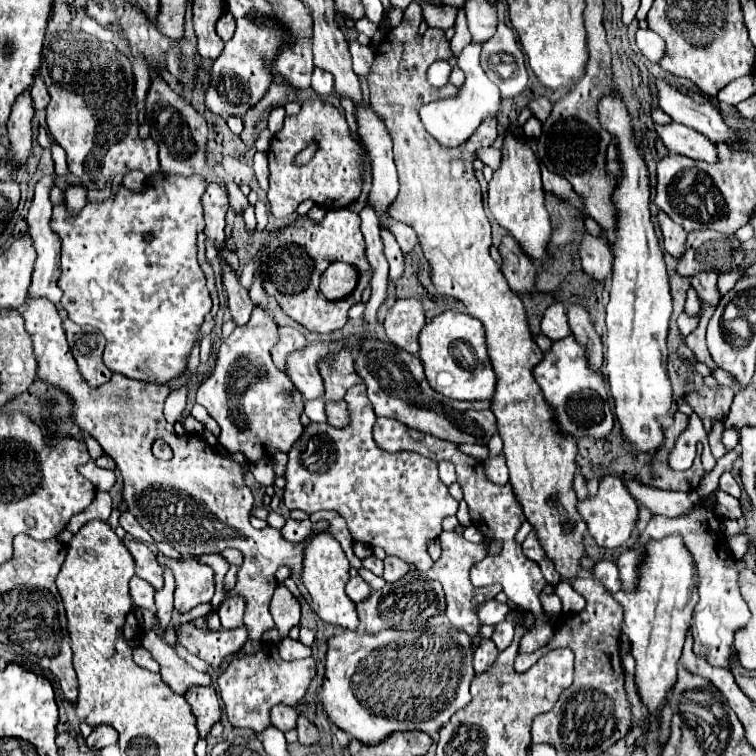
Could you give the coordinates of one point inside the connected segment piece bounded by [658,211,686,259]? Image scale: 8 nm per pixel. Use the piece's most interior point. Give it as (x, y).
(674, 238)

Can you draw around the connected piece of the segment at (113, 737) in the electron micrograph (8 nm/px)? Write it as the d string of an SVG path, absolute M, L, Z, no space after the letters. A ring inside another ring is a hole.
M96 725L90 733L90 737L86 739L88 747L92 747L92 749L102 749L116 741L118 741L118 731L112 729L112 725Z

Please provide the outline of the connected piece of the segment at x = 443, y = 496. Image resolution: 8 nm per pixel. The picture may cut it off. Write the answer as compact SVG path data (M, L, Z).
M356 383L348 389L344 397L350 413L350 423L342 429L330 427L328 423L310 423L300 439L292 445L286 471L286 489L284 505L288 509L304 509L306 513L316 513L330 509L340 513L346 523L352 539L362 541L370 547L382 547L386 555L396 555L410 565L416 565L418 571L432 567L432 559L426 551L426 543L436 539L442 533L442 519L446 515L456 515L458 501L448 493L448 487L438 477L438 465L432 459L422 457L412 451L388 453L380 449L372 439L372 427L376 413L368 401L366 389L362 383Z

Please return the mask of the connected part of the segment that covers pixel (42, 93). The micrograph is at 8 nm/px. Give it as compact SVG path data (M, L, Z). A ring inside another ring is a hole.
M36 73L34 85L32 85L32 99L34 99L34 109L44 109L50 103L50 95L48 95L48 89L46 89L40 73Z

